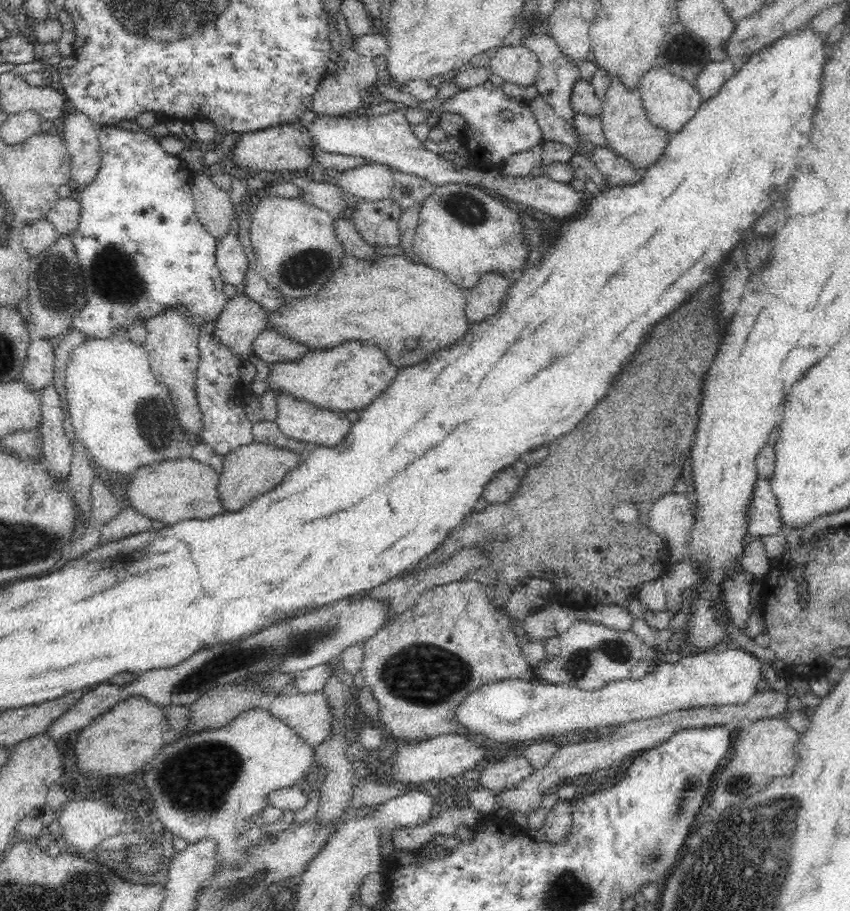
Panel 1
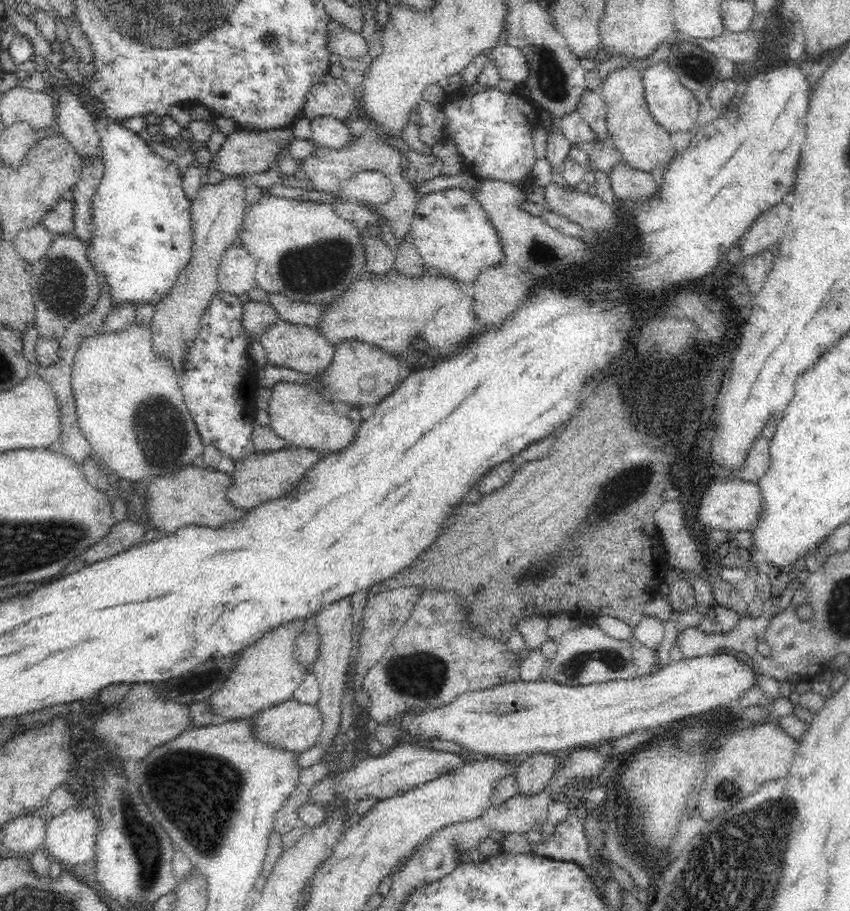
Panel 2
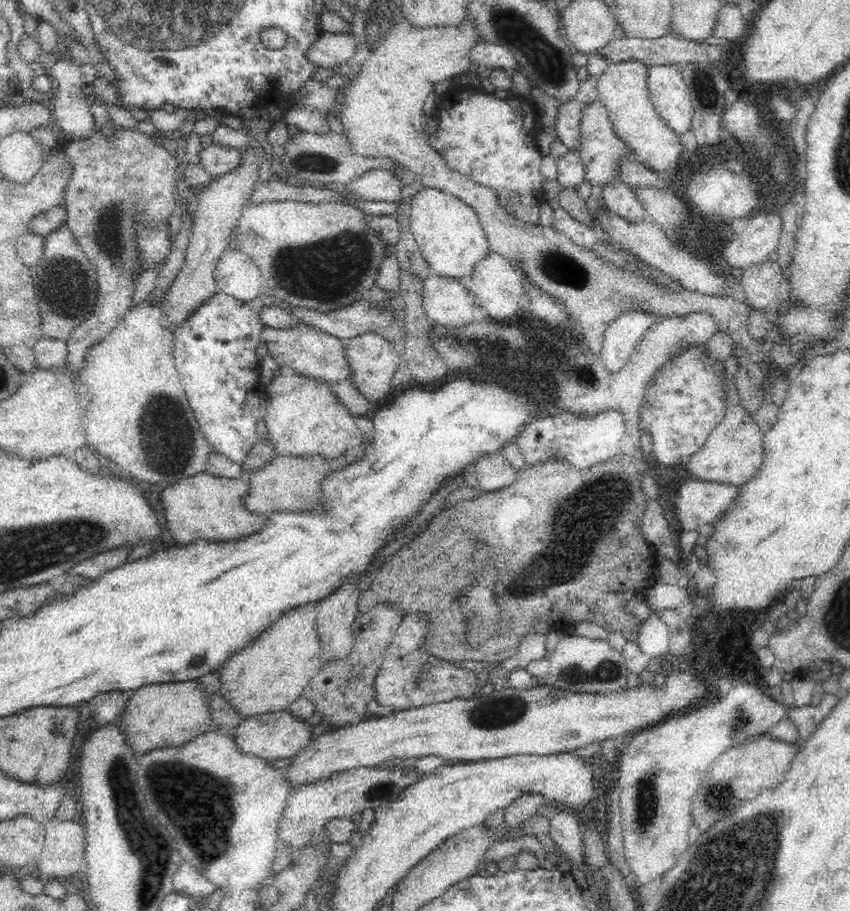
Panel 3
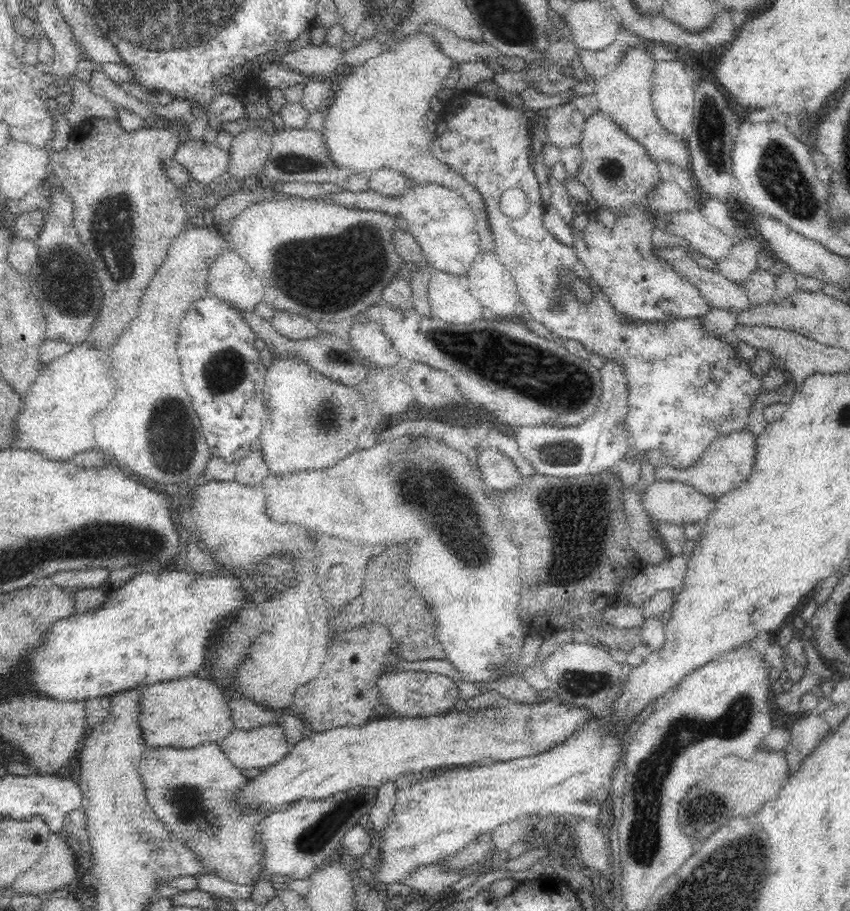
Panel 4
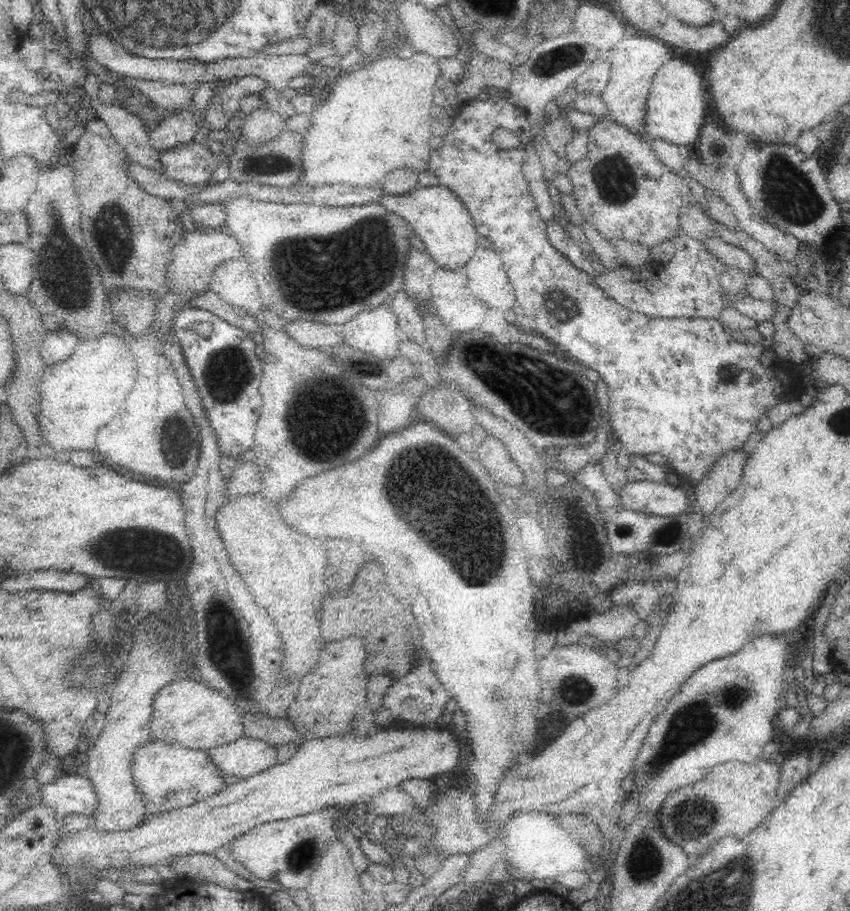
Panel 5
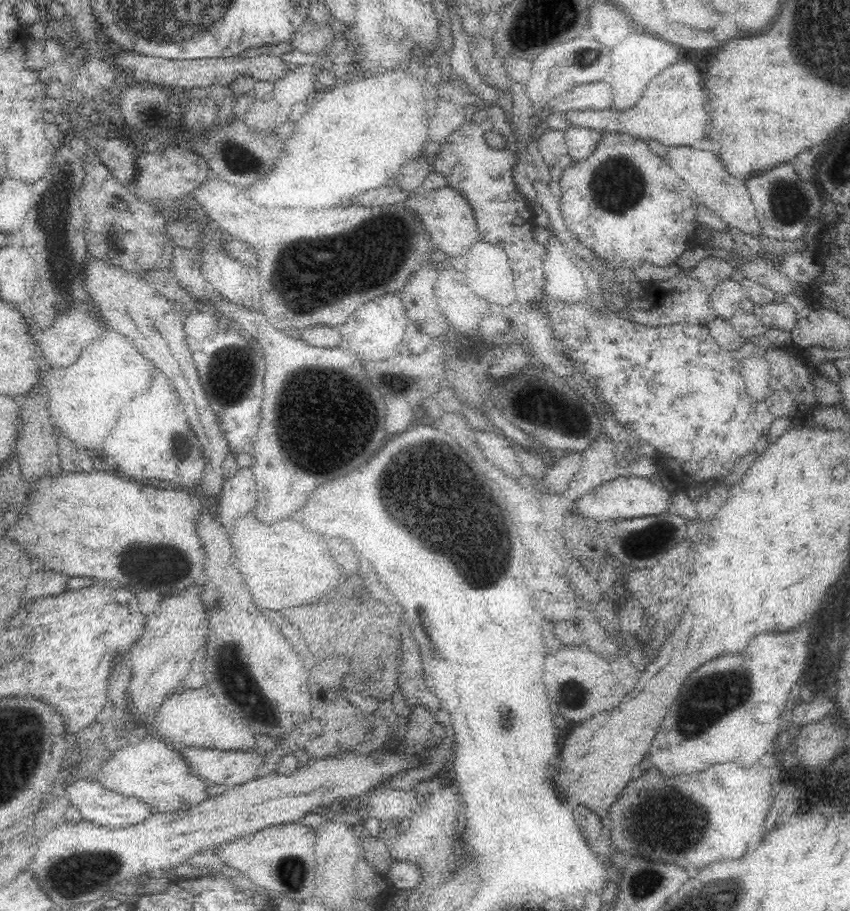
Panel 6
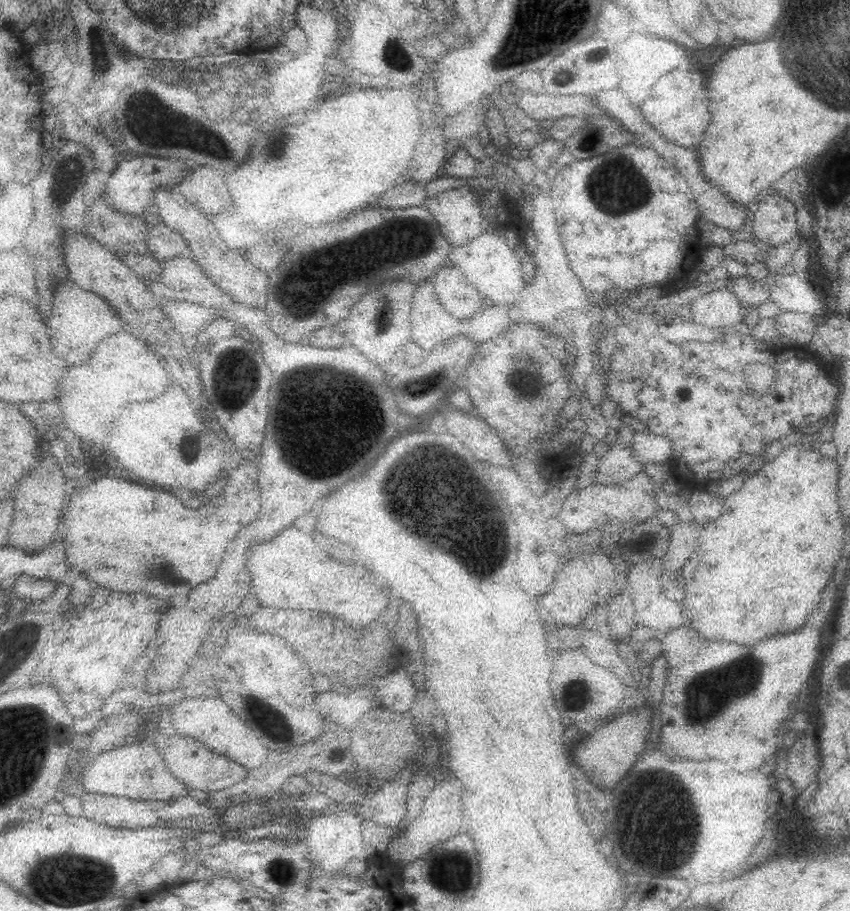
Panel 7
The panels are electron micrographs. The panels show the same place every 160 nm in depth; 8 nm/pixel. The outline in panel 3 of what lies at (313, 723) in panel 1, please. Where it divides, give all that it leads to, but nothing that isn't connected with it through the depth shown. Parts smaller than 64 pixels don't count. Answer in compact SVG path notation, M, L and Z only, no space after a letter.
M288 710L245 717L239 725L233 728L232 735L234 735L234 745L240 753L254 755L265 761L282 760L282 758L292 759L312 740L310 728L304 721L292 717Z

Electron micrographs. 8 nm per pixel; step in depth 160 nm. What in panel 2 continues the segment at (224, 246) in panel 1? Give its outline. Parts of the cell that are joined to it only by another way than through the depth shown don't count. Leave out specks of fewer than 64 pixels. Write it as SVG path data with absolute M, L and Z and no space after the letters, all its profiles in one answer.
M230 244L218 268L217 290L239 296L256 287L256 275L257 265L254 258L240 244Z

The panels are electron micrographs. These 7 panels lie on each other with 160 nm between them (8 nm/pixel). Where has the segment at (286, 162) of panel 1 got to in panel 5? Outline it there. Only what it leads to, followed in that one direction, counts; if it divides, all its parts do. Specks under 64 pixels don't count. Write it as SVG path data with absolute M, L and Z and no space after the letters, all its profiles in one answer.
M195 142L178 143L159 153L158 161L162 174L190 187L206 184L219 163L207 145Z

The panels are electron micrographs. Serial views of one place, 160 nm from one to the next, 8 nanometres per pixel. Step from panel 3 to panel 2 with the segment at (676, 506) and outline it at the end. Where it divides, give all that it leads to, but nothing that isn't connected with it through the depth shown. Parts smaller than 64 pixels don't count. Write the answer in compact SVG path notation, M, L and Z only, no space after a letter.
M717 473L708 480L706 488L698 497L696 520L702 527L721 531L750 530L761 514L760 490L755 482L742 482Z

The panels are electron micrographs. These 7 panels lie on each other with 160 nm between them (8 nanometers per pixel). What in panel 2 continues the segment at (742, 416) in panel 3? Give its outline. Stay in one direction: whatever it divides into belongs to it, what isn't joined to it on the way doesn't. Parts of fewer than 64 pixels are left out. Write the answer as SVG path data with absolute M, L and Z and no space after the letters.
M762 435L756 436L748 450L745 464L738 471L730 471L730 477L742 482L757 482L770 467L768 440Z

